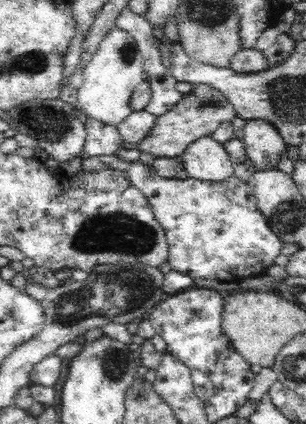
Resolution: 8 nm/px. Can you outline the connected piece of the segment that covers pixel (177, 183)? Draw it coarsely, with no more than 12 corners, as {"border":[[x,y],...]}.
{"border":[[117,155],[192,279],[265,275],[284,247],[252,187],[163,178]]}

